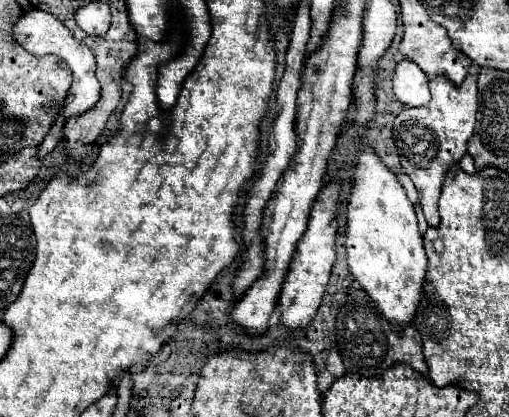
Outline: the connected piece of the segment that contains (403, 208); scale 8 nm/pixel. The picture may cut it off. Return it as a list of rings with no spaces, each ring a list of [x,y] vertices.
[[[364,147],[354,169],[354,185],[348,205],[346,251],[348,265],[360,287],[372,297],[382,315],[404,329],[416,317],[422,301],[422,285],[426,281],[426,251],[418,231],[416,213],[408,201],[396,175],[380,161],[380,157]]]

